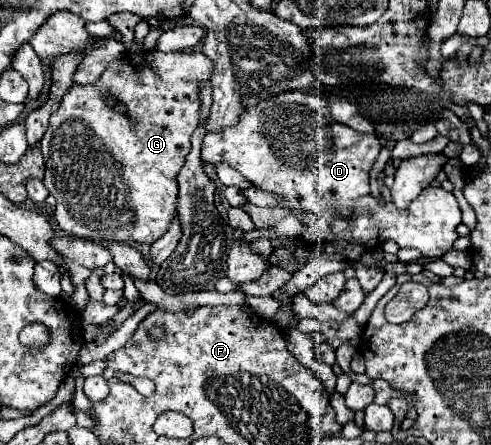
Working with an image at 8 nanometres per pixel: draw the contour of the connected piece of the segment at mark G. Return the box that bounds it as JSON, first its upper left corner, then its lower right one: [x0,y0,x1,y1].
[39,50,213,244]

